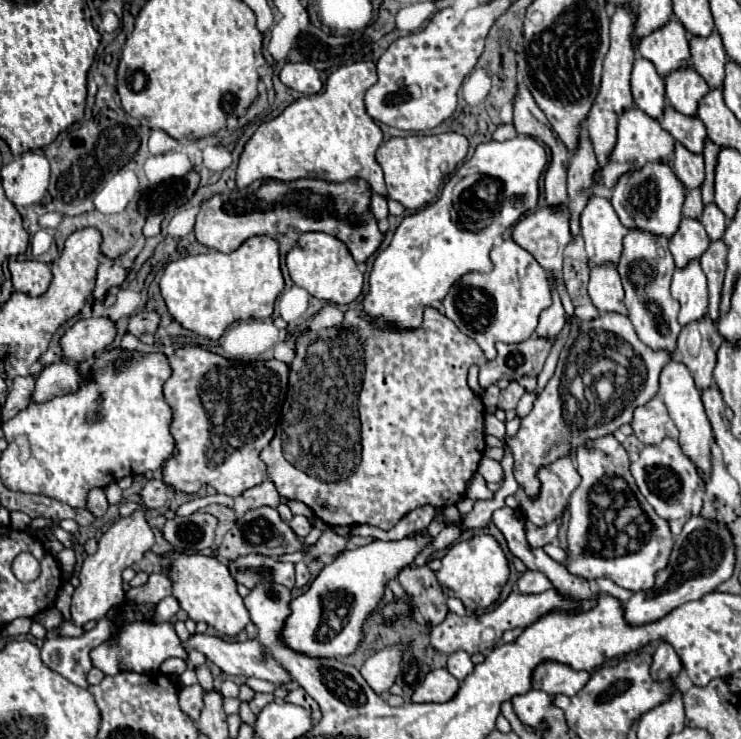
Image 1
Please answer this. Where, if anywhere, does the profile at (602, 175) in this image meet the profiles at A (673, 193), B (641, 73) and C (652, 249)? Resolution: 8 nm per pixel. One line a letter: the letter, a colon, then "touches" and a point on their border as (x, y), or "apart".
A: touches (640, 167)
B: touches (645, 112)
C: apart

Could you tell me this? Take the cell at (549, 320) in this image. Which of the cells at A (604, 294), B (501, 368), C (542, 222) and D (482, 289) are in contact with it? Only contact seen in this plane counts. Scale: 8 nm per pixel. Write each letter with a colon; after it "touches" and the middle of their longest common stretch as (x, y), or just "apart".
A: apart
B: touches (544, 336)
C: touches (562, 305)
D: touches (547, 307)

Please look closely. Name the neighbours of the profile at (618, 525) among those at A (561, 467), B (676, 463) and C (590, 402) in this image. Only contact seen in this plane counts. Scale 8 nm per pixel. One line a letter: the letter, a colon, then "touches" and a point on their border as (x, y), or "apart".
A: touches (577, 485)
B: touches (648, 501)
C: touches (601, 437)

